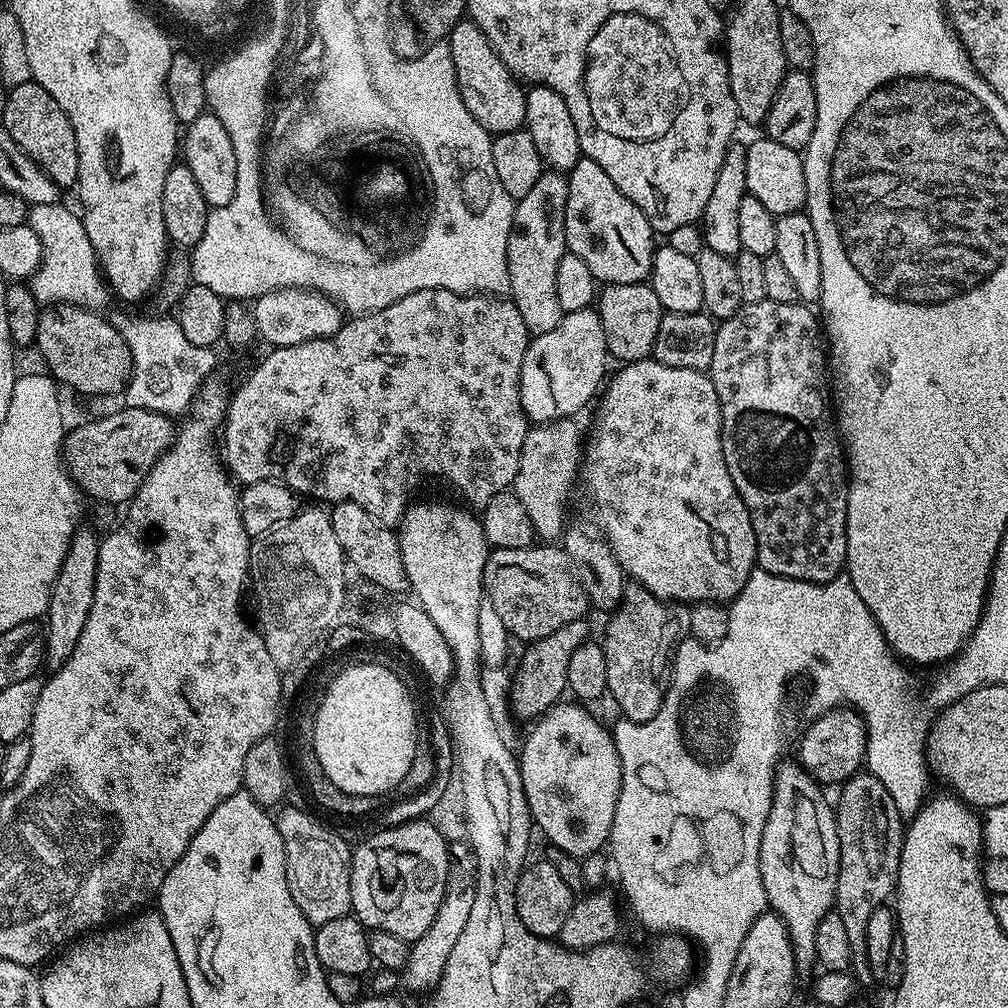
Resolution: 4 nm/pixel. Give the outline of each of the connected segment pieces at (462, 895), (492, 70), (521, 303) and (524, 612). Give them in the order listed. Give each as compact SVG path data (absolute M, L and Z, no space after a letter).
M453 843L450 848L451 864L448 869L448 889L444 892L442 906L438 906L438 914L434 914L434 922L430 922L430 930L422 934L422 938L411 941L408 950L408 961L399 973L399 983L403 991L431 993L436 983L442 978L442 970L446 970L446 958L450 958L450 950L454 950L454 942L462 935L462 926L466 926L466 918L470 918L470 906L474 906L474 890L476 889L476 862L471 847L467 843Z
M461 18L448 33L446 43L454 58L456 81L458 82L458 90L462 94L462 102L466 106L466 110L470 110L472 117L489 134L513 132L516 128L524 128L524 119L526 118L525 89L522 87L521 81L517 80L511 70L504 65L502 58L498 58L494 46L490 46L490 38L486 38L486 34L482 34L480 27L470 18Z
M546 170L534 182L530 194L515 201L512 209L512 229L508 235L506 246L506 262L510 274L508 292L512 305L522 314L522 322L526 322L526 330L532 336L546 334L546 330L554 330L561 318L558 306L558 294L554 287L554 277L558 271L558 261L566 251L566 234L564 233L564 215L566 214L566 198L568 197L568 177L563 172Z
M533 544L530 547L506 547L491 549L483 571L482 588L487 600L493 603L494 610L501 616L513 639L524 640L529 644L552 634L569 622L583 619L590 605L573 570L572 560L565 554L563 547L554 544Z

